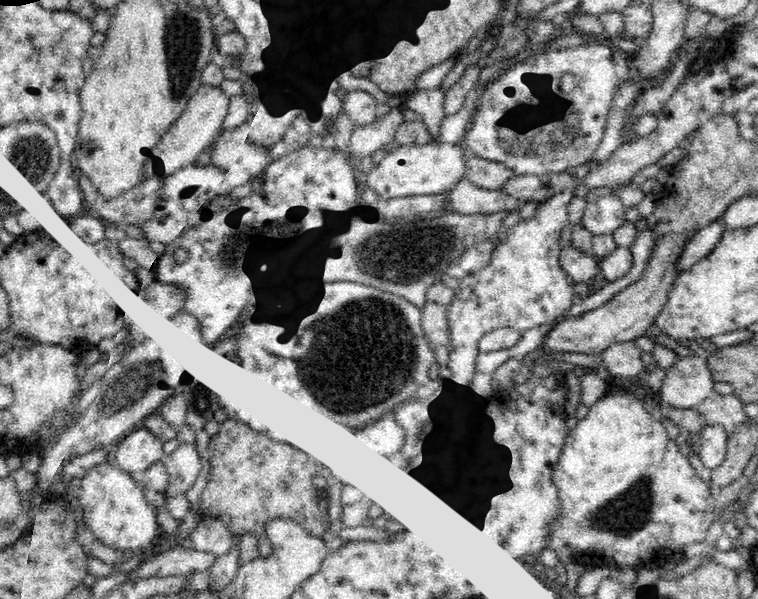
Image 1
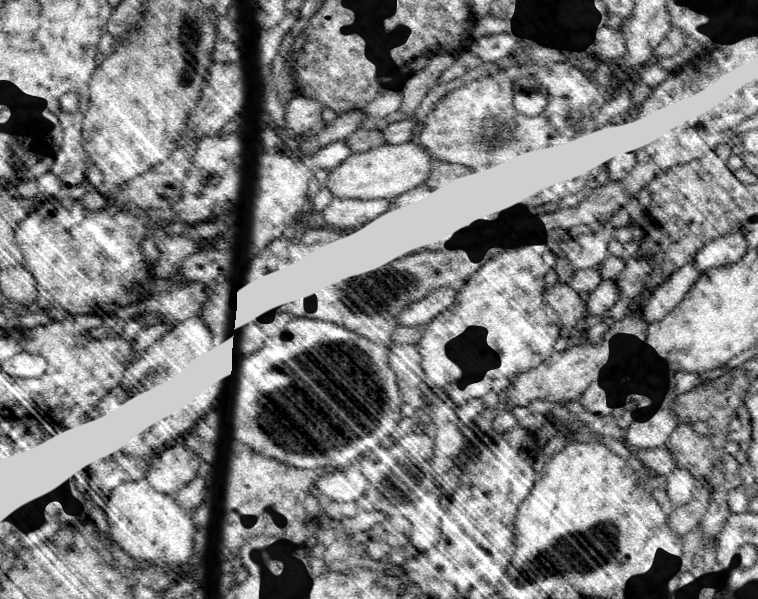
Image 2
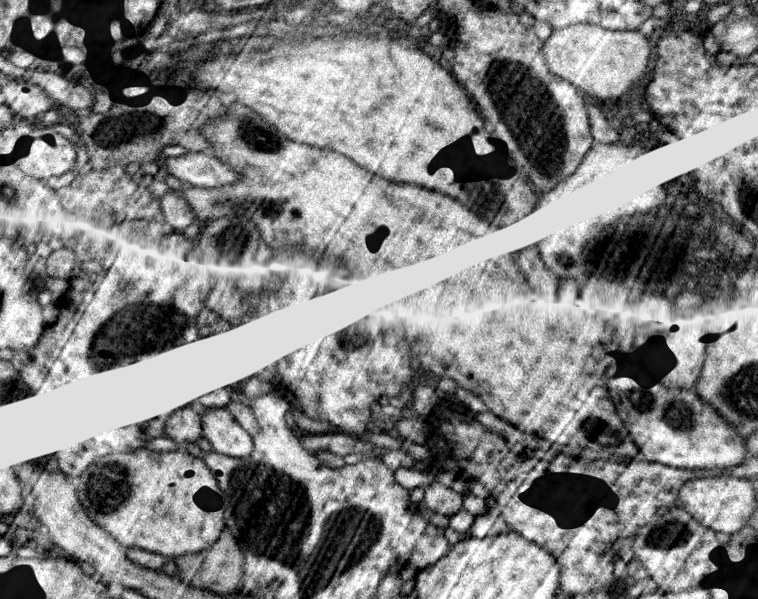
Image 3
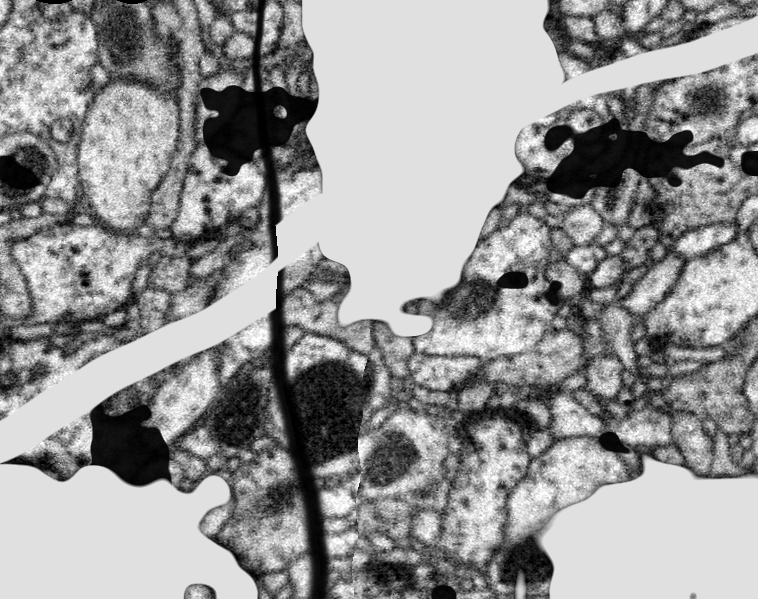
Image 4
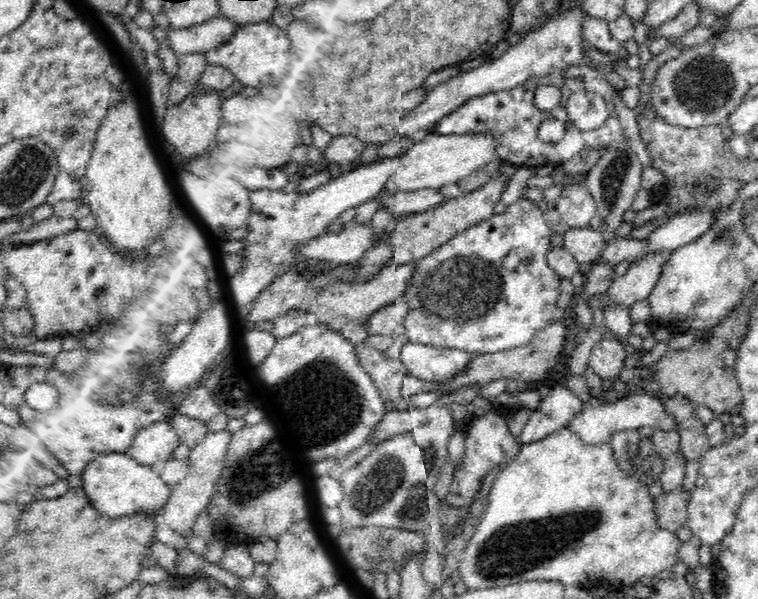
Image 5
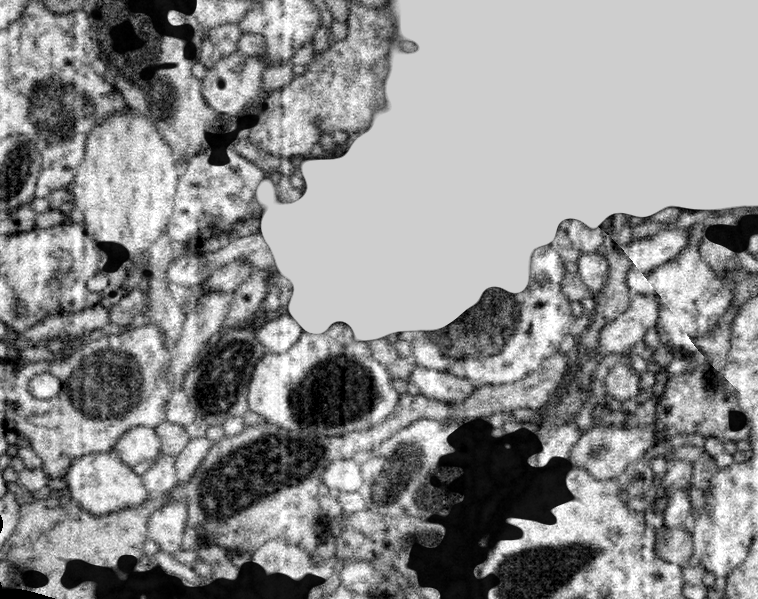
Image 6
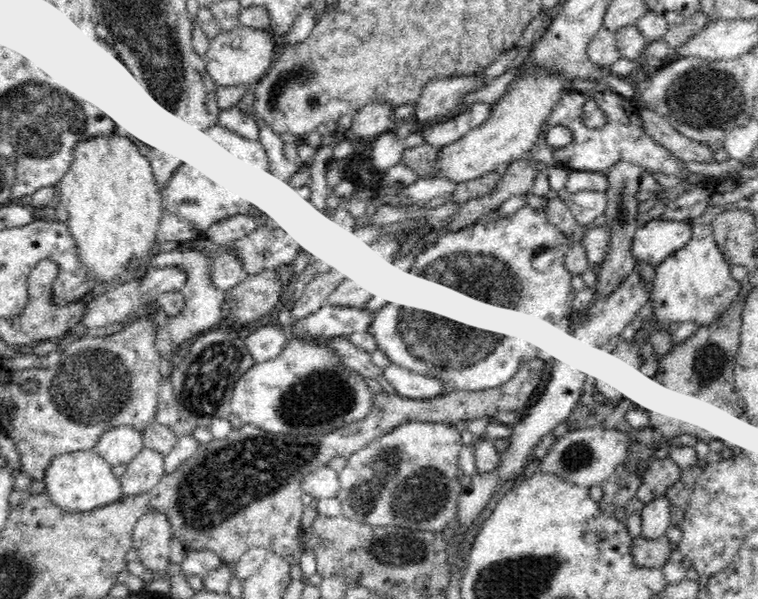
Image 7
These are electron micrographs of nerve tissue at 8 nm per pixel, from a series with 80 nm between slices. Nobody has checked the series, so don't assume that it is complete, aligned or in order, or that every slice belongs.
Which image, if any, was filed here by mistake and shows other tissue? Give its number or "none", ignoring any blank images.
3

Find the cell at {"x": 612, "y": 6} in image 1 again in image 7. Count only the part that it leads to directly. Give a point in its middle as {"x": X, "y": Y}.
{"x": 626, "y": 10}

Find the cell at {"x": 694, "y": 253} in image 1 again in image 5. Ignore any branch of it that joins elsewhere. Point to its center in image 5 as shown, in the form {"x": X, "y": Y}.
{"x": 642, "y": 277}

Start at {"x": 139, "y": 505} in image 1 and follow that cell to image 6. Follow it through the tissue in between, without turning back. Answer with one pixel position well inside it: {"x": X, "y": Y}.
{"x": 101, "y": 483}

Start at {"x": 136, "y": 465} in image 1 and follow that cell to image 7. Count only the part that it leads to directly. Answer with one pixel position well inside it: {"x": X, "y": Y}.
{"x": 120, "y": 446}

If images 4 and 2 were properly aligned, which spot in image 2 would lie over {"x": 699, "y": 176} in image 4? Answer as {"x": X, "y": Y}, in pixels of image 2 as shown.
{"x": 700, "y": 192}

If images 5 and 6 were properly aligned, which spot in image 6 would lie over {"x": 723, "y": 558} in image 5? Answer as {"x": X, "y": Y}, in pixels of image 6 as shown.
{"x": 733, "y": 587}

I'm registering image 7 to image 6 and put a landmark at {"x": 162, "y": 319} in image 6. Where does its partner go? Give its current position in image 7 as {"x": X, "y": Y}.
{"x": 149, "y": 320}

